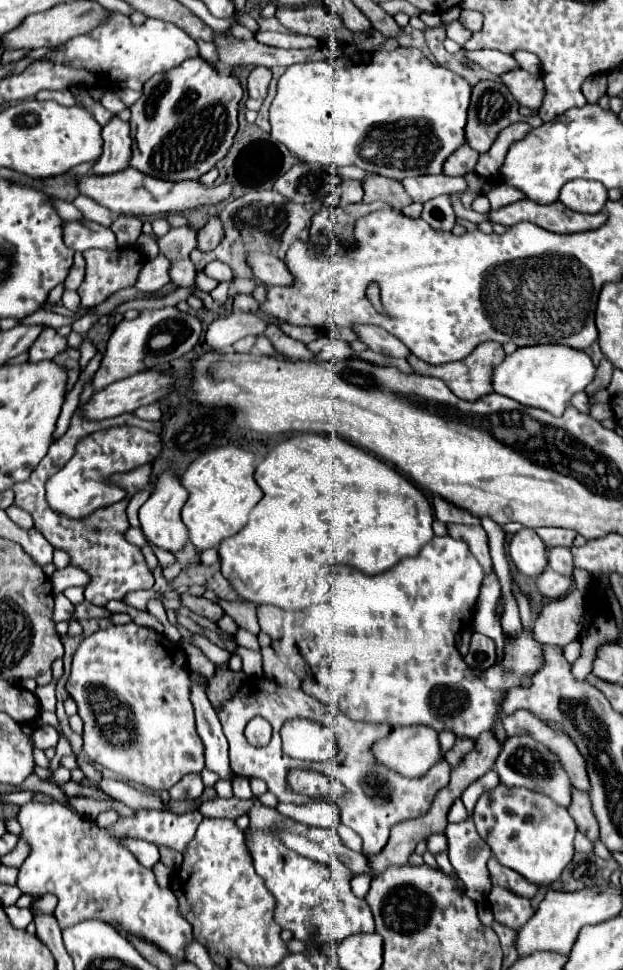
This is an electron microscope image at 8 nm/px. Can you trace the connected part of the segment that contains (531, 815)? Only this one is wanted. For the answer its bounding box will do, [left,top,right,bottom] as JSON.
[475,784,577,886]

